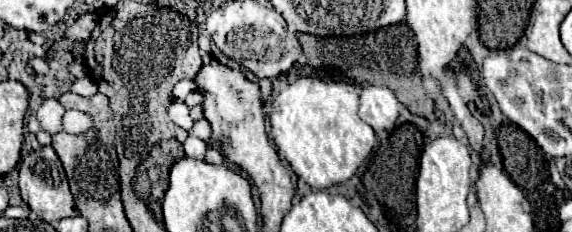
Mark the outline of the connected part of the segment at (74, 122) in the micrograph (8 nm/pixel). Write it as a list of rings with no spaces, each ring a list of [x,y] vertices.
[[[66,111],[62,123],[64,123],[64,131],[72,135],[82,135],[88,129],[92,129],[92,117],[80,111]]]

